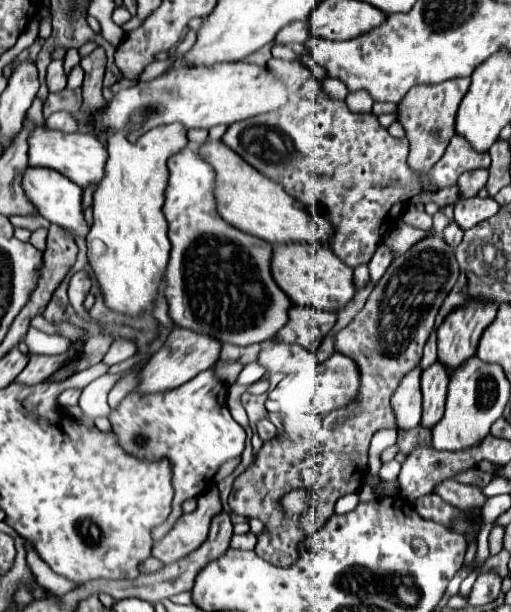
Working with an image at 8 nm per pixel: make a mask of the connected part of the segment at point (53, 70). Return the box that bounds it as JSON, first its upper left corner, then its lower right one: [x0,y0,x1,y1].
[48,60,66,92]

